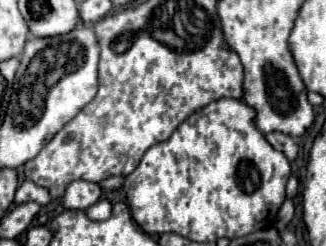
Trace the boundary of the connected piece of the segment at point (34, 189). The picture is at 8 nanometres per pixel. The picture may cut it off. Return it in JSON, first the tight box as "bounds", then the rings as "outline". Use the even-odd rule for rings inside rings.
{"bounds":[16,180,51,206],"outline":[[[24,180],[20,188],[16,190],[16,206],[24,202],[38,202],[40,206],[46,206],[51,201],[51,196],[46,188],[32,184],[30,180]]]}

